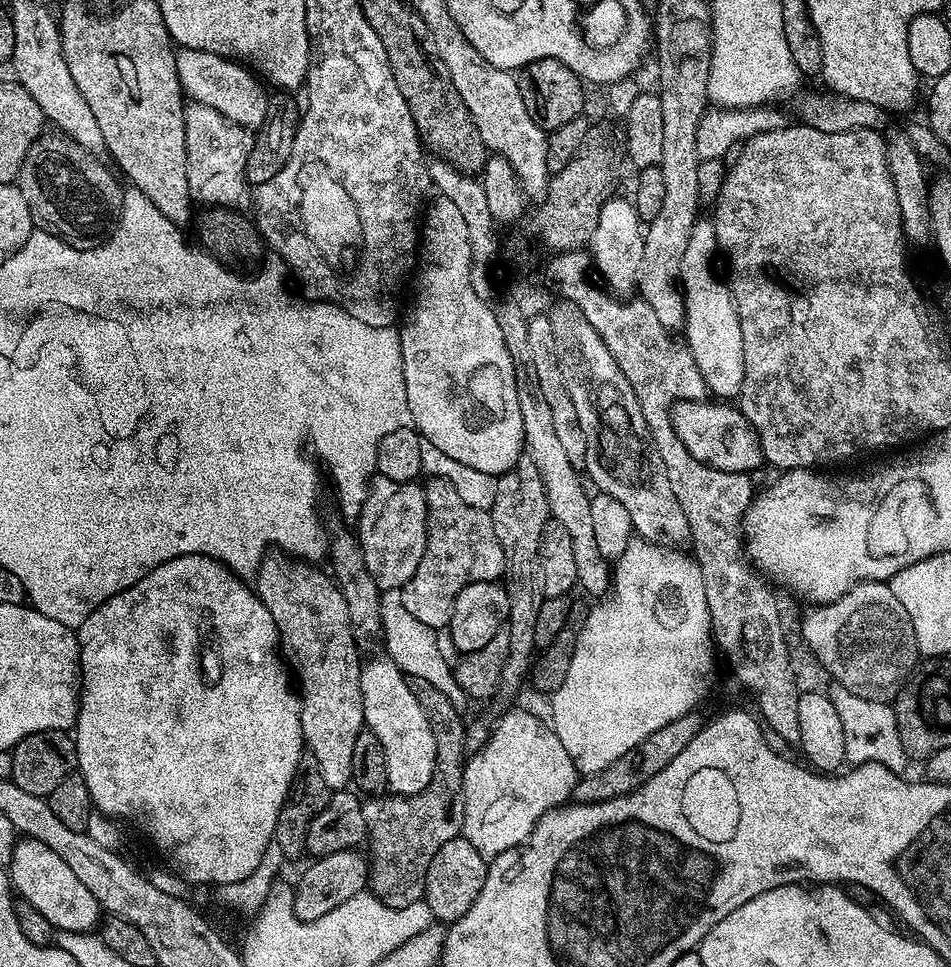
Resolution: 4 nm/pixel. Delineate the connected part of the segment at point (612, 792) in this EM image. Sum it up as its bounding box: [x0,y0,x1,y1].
[572,710,702,804]

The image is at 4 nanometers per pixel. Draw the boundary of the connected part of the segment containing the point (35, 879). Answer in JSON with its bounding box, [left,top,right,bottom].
[10,838,102,932]

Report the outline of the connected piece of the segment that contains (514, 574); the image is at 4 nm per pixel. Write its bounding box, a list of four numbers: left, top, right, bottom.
[490,458,550,696]

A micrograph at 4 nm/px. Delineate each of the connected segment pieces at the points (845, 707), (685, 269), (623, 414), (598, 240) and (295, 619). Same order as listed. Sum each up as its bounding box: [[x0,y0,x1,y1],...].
[[826,682,910,773],[678,219,744,398],[547,303,690,546],[590,194,643,298],[254,554,366,790]]

